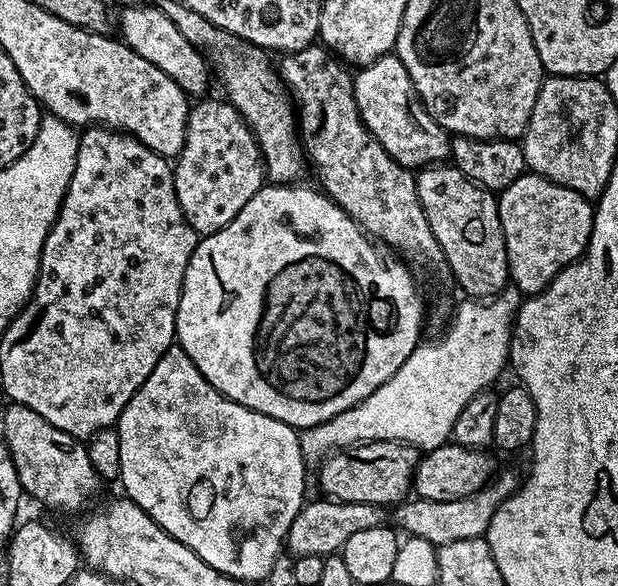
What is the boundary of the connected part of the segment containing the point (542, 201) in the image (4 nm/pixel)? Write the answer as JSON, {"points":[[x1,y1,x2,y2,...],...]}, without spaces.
{"points":[[528,170,500,193,498,213,513,287,533,294,548,287,560,270,585,254,592,234,594,204,576,190]]}

